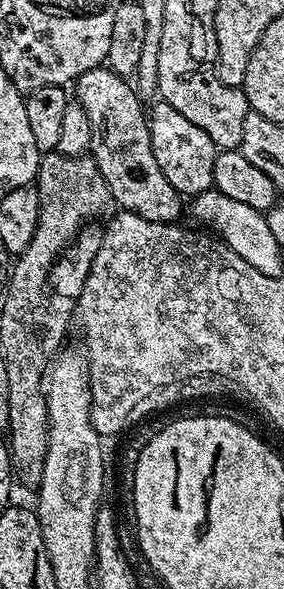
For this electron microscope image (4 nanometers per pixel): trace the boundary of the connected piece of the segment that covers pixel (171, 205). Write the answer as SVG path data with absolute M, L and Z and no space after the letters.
M102 65L83 73L75 81L77 95L75 101L83 105L87 113L87 121L91 121L91 157L99 165L99 173L109 190L110 200L118 203L121 211L130 211L147 221L156 223L177 223L181 215L183 196L180 191L163 177L163 169L159 169L159 161L155 161L155 153L151 149L151 133L146 108L141 108L142 96L138 95L134 84L124 75L117 75Z

